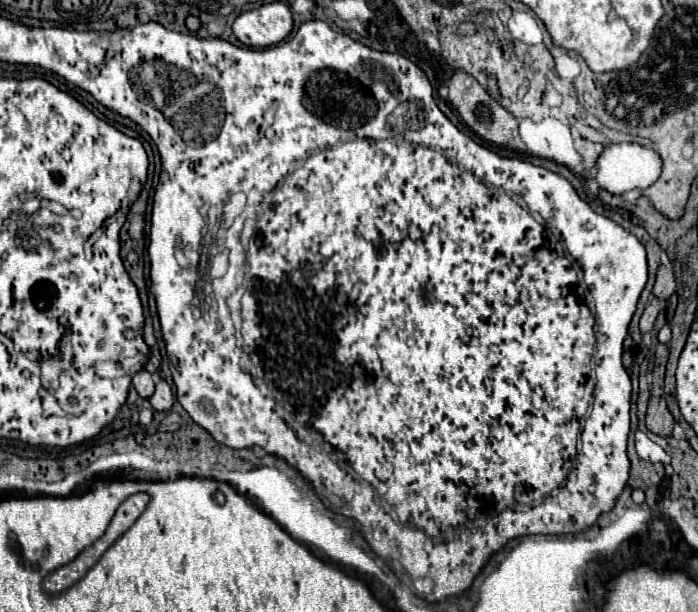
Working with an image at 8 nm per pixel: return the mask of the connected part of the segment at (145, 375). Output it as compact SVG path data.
M141 370L133 376L133 386L135 390L139 392L141 398L151 398L153 390L155 390L155 382L153 382L153 376L147 372L147 370Z

